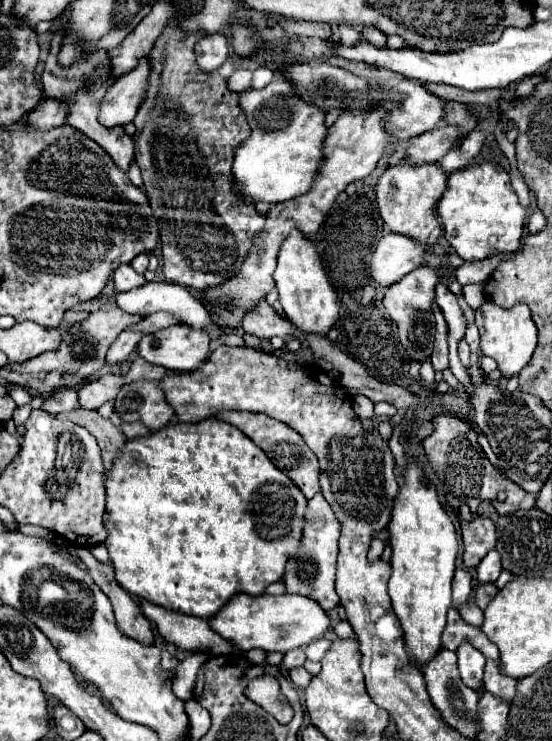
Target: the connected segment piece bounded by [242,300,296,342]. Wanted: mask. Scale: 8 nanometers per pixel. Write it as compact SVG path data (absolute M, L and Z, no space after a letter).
M262 300L258 304L256 310L252 310L252 314L246 314L244 322L242 322L242 330L244 334L256 336L256 338L272 338L272 336L280 336L284 338L284 342L292 340L290 332L296 330L296 326L292 326L290 320L280 318L268 304L266 300Z

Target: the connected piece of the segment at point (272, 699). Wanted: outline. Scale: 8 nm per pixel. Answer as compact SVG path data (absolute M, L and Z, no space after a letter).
M270 674L262 678L254 678L250 686L244 690L244 694L252 702L262 706L266 712L270 712L280 724L288 724L292 720L292 706L284 698L276 678L272 678Z

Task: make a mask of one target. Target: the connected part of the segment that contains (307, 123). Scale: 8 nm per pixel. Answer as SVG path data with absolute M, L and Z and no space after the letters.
M274 78L262 90L246 90L238 94L240 108L248 118L252 134L234 154L232 180L236 194L248 204L280 204L302 196L310 190L316 178L316 170L322 160L322 142L326 136L326 116L316 106L306 104L300 96L292 94L292 90L292 82Z

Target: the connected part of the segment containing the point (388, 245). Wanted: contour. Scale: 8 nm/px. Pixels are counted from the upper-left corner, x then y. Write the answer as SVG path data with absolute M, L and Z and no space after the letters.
M386 234L376 246L368 276L382 288L392 286L408 272L422 266L426 256L426 248L418 242L412 242L412 238Z

